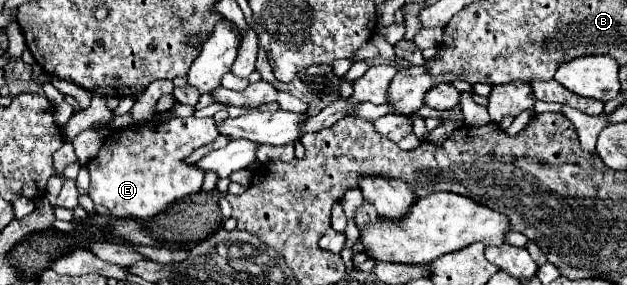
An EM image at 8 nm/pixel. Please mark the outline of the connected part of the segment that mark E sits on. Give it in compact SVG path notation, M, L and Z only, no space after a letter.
M197 117L147 121L111 131L103 139L99 153L85 165L91 177L89 197L95 205L109 207L113 217L149 219L161 213L167 205L201 191L205 173L195 165L185 165L183 159L197 147L211 143L217 135L219 133L213 119Z

